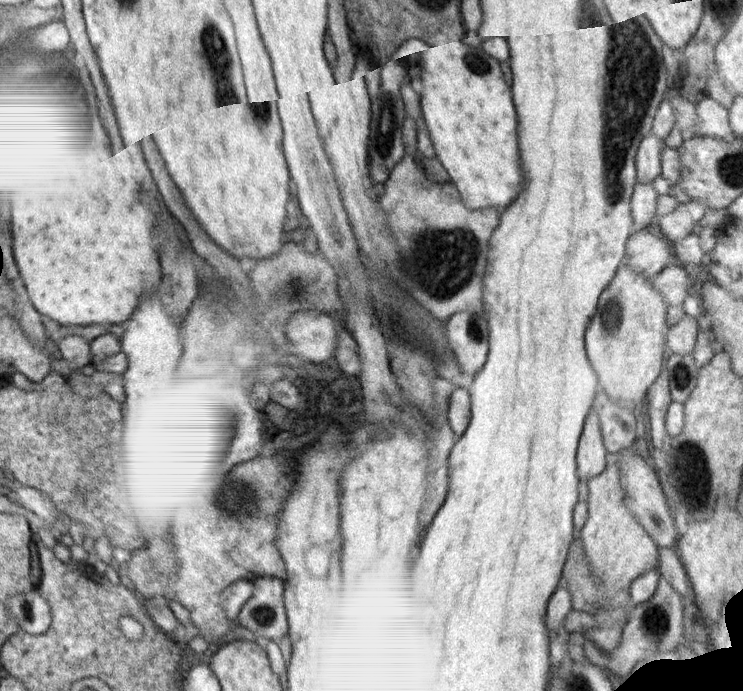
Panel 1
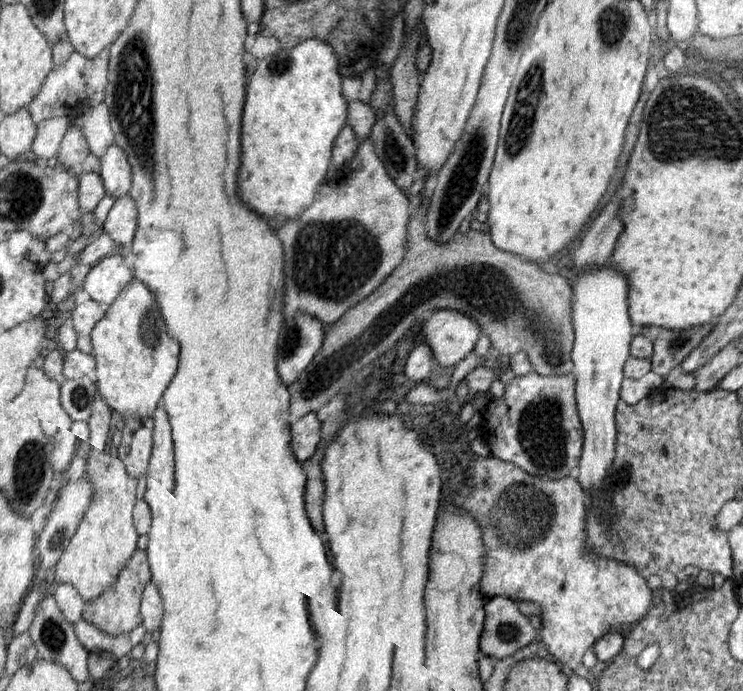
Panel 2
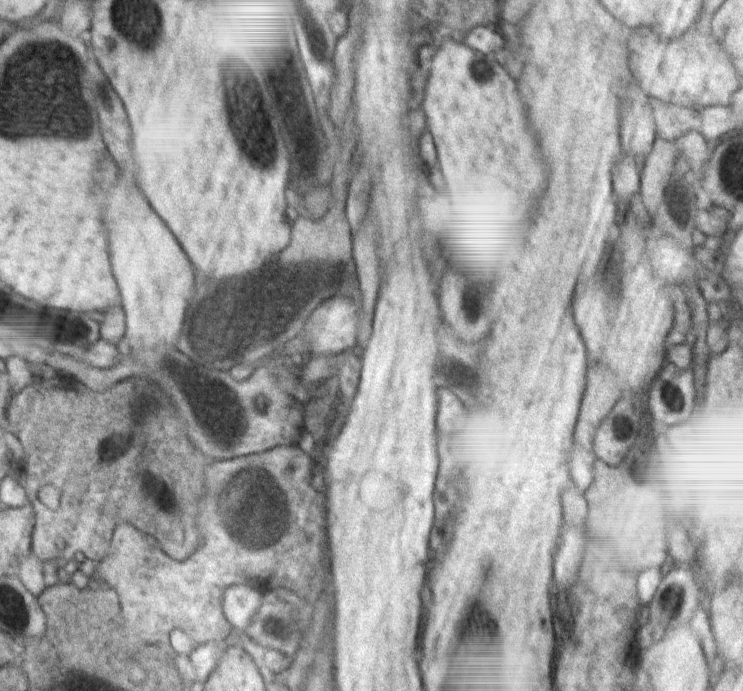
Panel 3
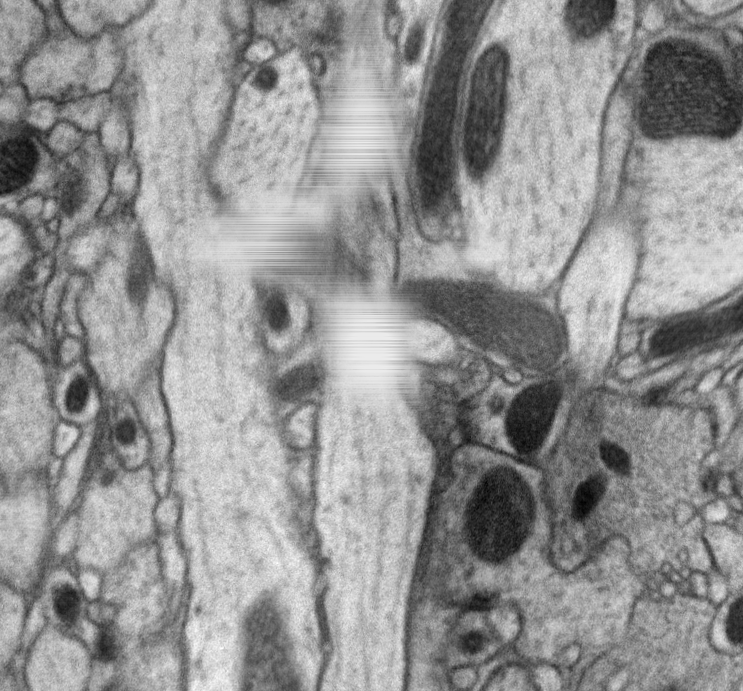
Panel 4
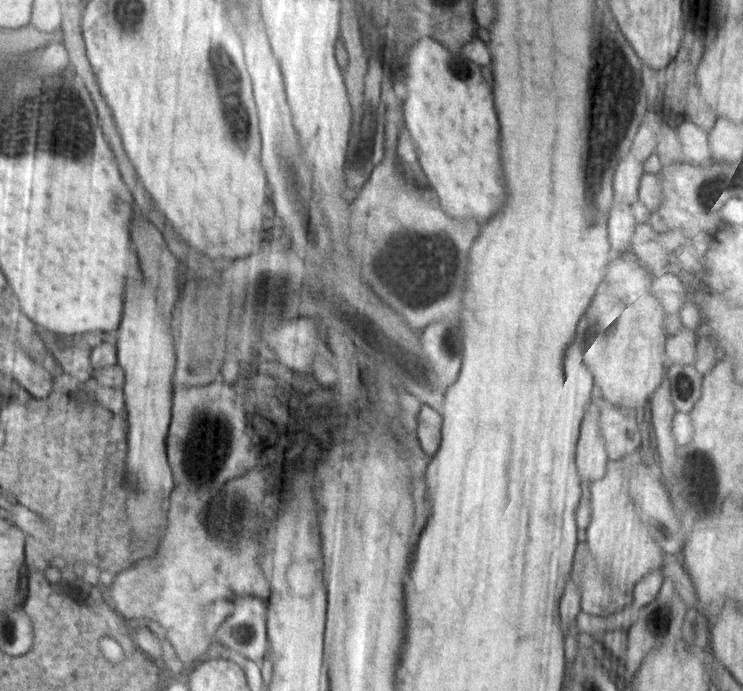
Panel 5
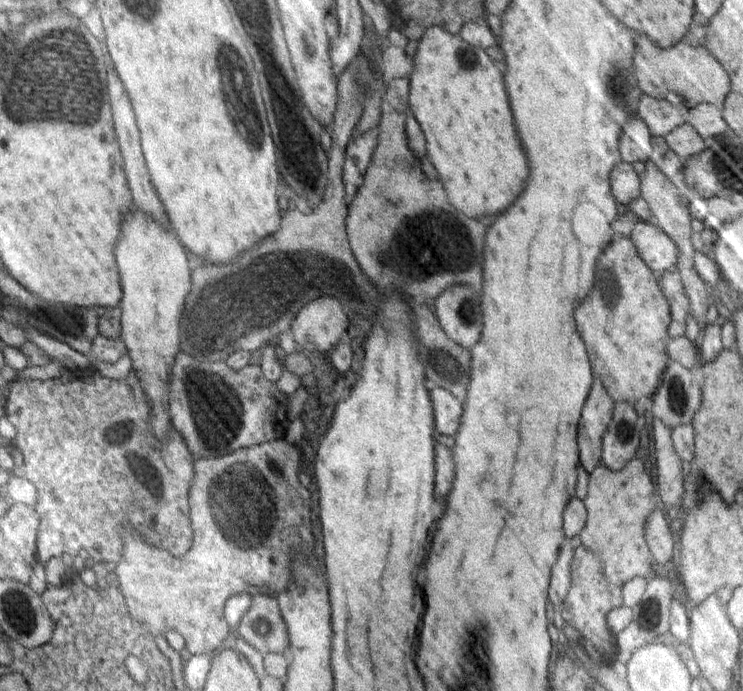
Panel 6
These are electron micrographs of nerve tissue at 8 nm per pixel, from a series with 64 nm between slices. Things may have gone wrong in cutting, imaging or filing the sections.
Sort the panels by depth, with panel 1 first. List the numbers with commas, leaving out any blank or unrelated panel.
1, 5, 2, 6, 4, 3

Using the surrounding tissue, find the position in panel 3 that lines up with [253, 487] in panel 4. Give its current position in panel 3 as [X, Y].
[491, 478]

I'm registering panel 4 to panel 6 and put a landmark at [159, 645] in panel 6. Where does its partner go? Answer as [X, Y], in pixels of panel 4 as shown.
[594, 655]

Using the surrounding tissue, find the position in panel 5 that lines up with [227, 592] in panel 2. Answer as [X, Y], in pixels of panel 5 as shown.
[499, 587]

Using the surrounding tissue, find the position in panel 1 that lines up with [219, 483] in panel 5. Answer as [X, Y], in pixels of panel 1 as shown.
[228, 464]

